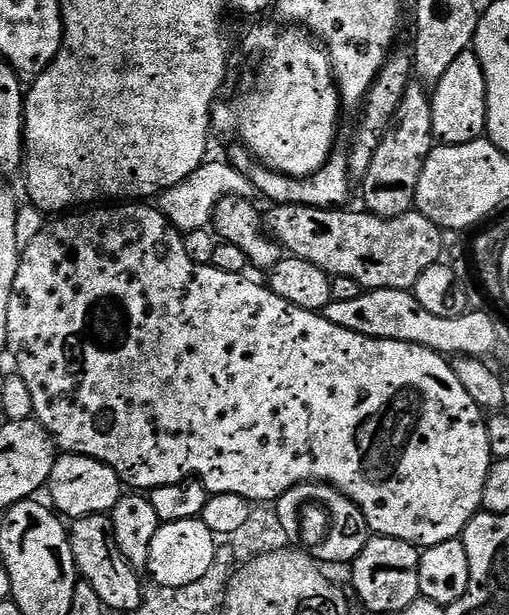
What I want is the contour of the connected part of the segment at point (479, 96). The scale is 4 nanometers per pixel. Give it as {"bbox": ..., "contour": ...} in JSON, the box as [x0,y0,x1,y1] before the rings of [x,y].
{"bbox":[433,49,487,146],"contour":[[[472,49],[462,52],[435,83],[433,100],[433,137],[440,145],[458,146],[473,142],[485,134],[487,120],[487,84],[483,68]]]}

